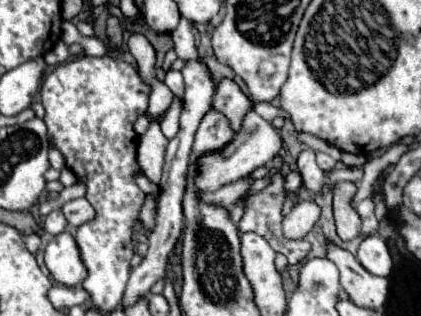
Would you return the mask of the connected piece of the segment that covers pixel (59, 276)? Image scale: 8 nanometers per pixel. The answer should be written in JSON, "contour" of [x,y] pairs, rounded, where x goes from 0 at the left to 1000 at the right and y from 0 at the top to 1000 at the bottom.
{"contour":[[[162,731],[119,756],[119,769],[105,794],[105,826],[109,826],[109,845],[124,864],[124,877],[138,896],[162,902],[162,908],[195,896],[209,870],[209,858],[195,832],[181,756]]]}

